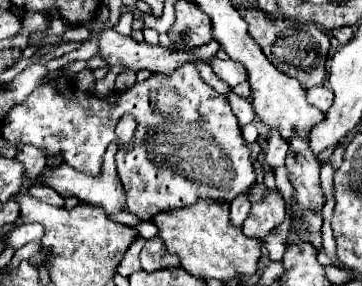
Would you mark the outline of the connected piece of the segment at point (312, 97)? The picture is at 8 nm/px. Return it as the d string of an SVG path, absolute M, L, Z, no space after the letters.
M316 86L316 88L310 88L310 90L308 90L308 102L310 102L312 106L316 106L318 110L326 112L326 108L330 108L330 104L332 104L330 88L326 88L326 86Z

